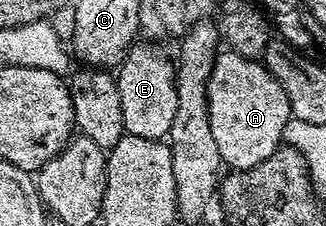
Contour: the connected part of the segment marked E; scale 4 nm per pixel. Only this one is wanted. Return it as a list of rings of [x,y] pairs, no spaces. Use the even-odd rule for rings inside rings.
[[[130,47],[126,57],[119,65],[119,71],[115,79],[119,90],[119,102],[123,106],[123,122],[126,133],[130,136],[147,138],[148,140],[164,141],[171,130],[171,122],[175,122],[175,110],[177,109],[177,91],[175,90],[175,68],[169,64],[157,52],[149,48]]]

